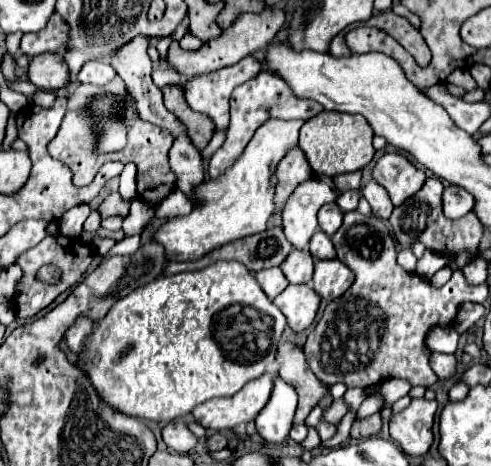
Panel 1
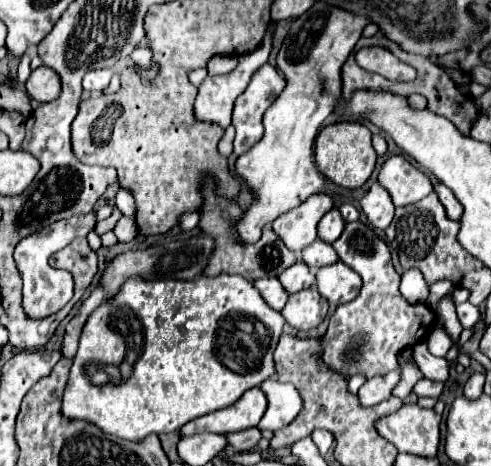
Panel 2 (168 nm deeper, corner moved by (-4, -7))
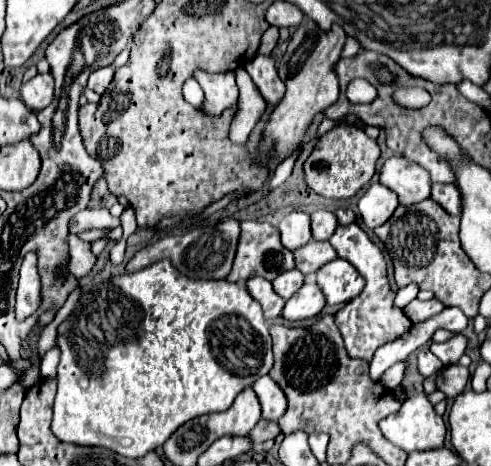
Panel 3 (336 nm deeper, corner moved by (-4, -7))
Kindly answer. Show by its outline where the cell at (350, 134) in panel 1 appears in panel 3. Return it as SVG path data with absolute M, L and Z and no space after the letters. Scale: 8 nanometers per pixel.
M337 124L333 130L329 130L325 136L319 138L313 152L303 164L303 180L305 184L323 198L351 198L355 196L375 174L375 164L381 156L379 144L369 138L363 128L349 126L349 124Z

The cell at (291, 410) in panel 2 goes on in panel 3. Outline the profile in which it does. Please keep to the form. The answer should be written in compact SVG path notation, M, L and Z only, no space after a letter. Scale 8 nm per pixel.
M261 376L259 380L255 380L253 390L261 402L263 418L279 420L279 416L283 416L283 412L287 408L287 398L283 396L283 390L269 376Z

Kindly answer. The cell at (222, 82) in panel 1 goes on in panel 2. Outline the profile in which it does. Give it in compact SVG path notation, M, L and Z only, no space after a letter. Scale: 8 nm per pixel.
M269 22L267 26L267 34L263 38L263 42L253 50L253 52L247 52L243 56L239 56L239 64L235 70L231 70L229 74L221 74L221 76L207 76L205 82L199 86L199 94L195 98L195 116L197 120L207 120L207 122L215 122L219 124L221 128L227 128L231 124L231 110L233 110L233 102L235 98L247 88L251 76L267 62L269 58L269 52L271 52L271 46L273 46L273 30L271 30L273 22Z

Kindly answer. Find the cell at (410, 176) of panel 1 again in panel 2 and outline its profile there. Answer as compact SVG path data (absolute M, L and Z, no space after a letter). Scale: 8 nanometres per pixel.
M391 156L385 160L379 172L379 184L391 194L395 206L415 204L433 192L431 178L403 156Z

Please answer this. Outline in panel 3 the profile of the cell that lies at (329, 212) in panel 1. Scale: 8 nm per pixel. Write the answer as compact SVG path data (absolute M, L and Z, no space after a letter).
M315 210L311 214L311 234L315 240L329 240L337 228L335 214L329 210Z

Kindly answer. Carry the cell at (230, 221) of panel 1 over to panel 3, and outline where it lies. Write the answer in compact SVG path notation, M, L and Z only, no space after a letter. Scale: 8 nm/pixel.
M303 18L301 26L291 36L285 56L277 64L279 76L285 82L287 92L285 98L279 102L279 106L273 110L271 120L265 128L265 140L259 146L259 154L263 158L285 160L287 156L291 156L297 150L299 142L303 140L303 134L311 124L313 116L323 112L323 108L335 104L335 100L339 98L339 82L333 66L341 56L345 38L347 34L341 28L331 28L331 32L323 32L313 20Z

